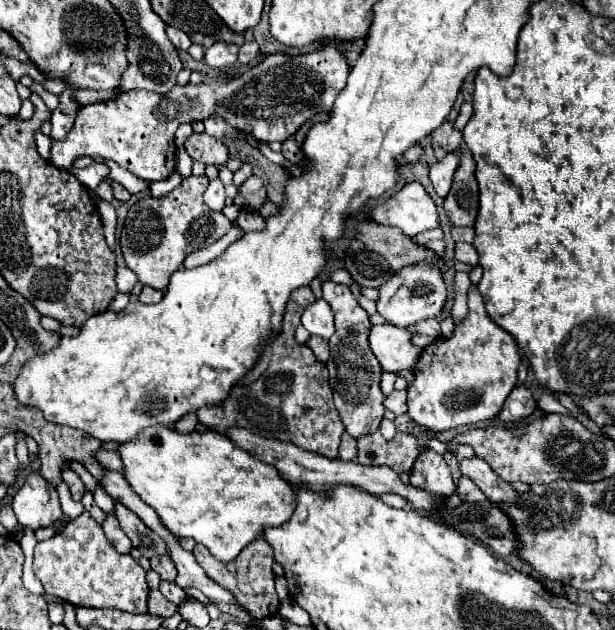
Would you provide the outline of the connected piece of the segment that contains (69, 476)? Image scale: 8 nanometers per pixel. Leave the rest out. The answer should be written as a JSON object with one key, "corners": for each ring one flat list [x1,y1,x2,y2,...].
{"corners":[[62,469,62,479,66,481,66,485,68,485,70,493,72,493,72,499,74,499,74,501,80,501,82,495,86,493,86,489,84,489,82,479,76,475,76,471,72,471,72,469]]}

